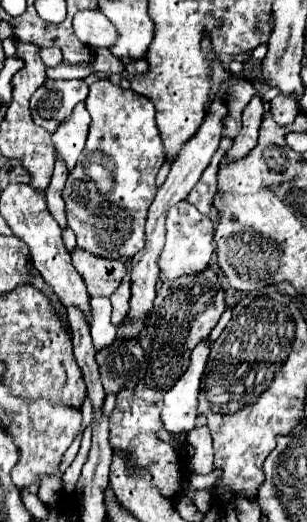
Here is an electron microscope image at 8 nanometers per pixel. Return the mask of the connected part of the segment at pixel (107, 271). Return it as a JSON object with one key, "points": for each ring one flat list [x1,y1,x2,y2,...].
{"points":[[79,247,71,251,71,259,87,285,89,297,109,297,125,277,125,263,119,259,95,257]]}

